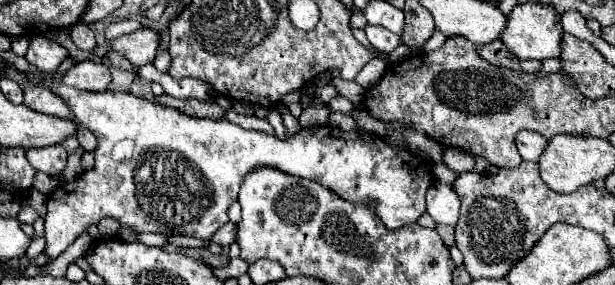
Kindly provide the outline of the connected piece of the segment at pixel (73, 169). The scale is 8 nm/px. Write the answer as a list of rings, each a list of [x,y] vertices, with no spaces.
[[[80,150],[78,154],[72,154],[72,156],[70,156],[68,166],[66,166],[64,172],[62,172],[62,176],[64,176],[66,180],[76,180],[76,176],[82,172],[82,168],[80,168],[80,154],[82,154],[82,150]]]

